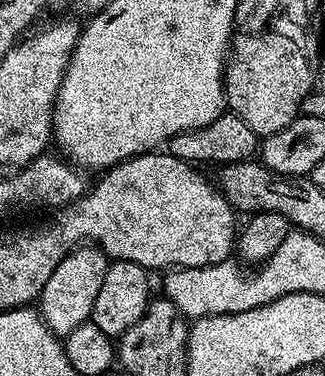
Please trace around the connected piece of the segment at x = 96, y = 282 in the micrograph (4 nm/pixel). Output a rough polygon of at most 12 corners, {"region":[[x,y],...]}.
{"region":[[92,244],[71,250],[38,299],[53,334],[92,317],[109,257]]}

